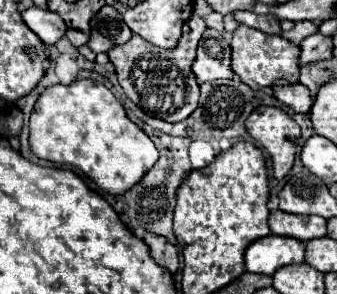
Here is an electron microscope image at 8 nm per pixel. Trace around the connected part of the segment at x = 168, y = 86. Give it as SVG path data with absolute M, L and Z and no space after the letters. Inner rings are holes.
M192 17L188 21L190 31L184 33L176 45L176 49L156 49L156 45L148 45L140 35L132 35L132 39L124 45L116 45L116 49L108 51L110 61L116 67L116 77L124 93L130 101L142 107L152 117L176 123L186 119L198 107L198 83L196 75L192 75L192 61L196 57L196 45L206 29L206 23L200 17ZM150 61L150 69L146 69Z

